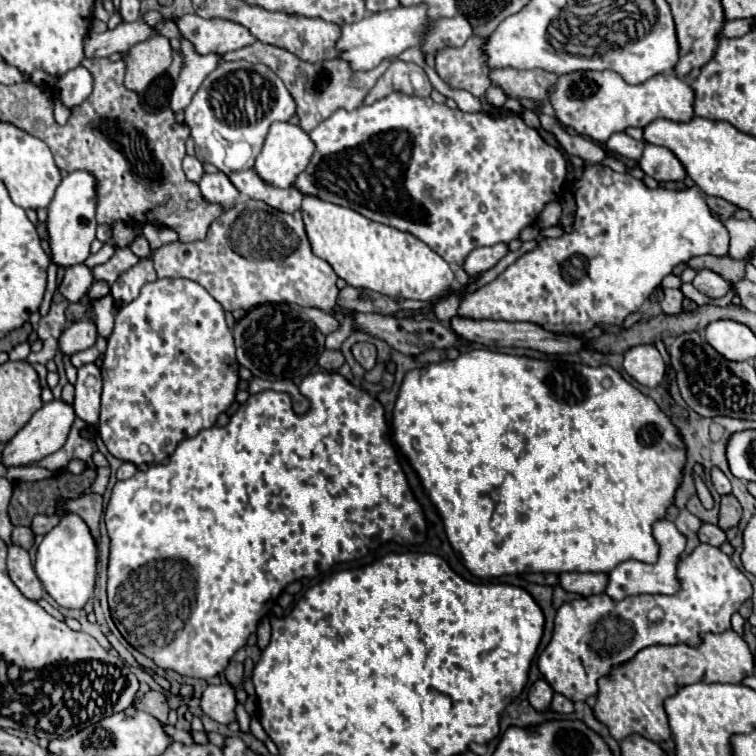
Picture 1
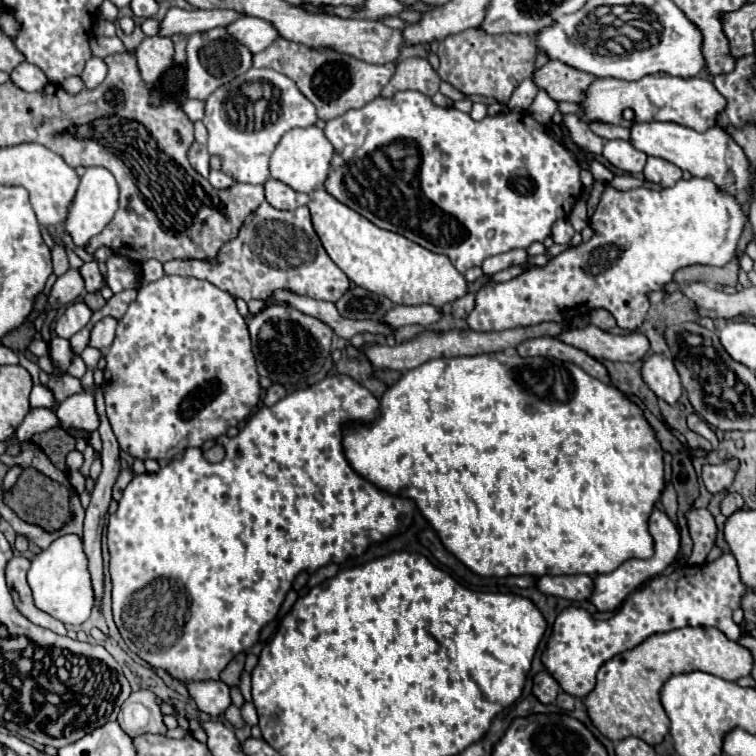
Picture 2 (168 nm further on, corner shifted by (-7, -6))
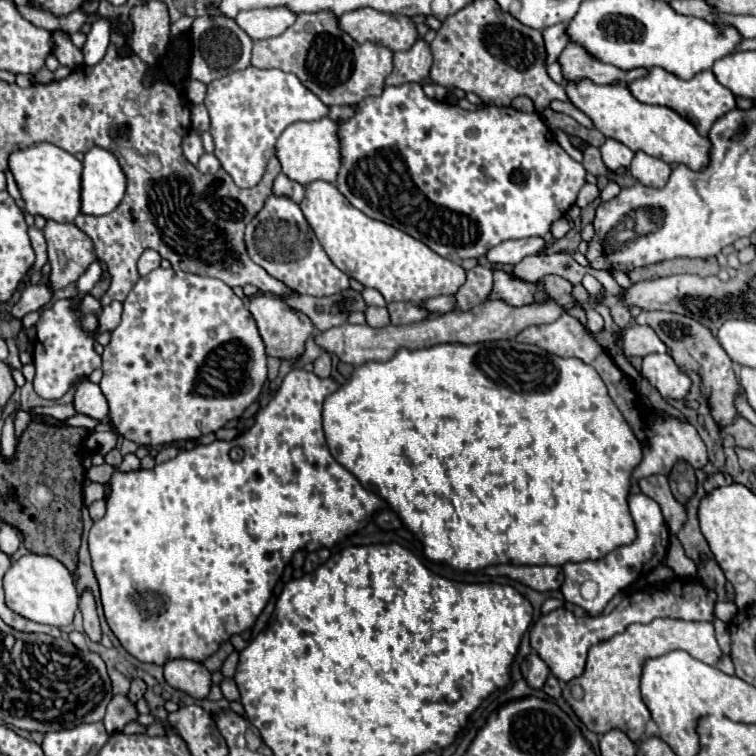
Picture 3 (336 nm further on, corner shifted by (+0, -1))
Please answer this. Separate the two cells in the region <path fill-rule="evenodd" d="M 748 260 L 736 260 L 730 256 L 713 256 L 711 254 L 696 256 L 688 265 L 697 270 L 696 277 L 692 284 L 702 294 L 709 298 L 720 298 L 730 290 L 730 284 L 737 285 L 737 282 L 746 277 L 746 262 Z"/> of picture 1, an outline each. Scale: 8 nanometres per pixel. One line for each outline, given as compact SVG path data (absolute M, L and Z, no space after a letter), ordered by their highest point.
M711 254L696 256L688 265L694 270L712 270L716 274L720 274L724 280L737 285L737 282L746 277L746 262L748 260L736 260L730 256L713 256Z
M699 270L692 284L702 294L709 296L709 298L720 298L726 295L730 290L730 284L720 274L712 272L712 270Z

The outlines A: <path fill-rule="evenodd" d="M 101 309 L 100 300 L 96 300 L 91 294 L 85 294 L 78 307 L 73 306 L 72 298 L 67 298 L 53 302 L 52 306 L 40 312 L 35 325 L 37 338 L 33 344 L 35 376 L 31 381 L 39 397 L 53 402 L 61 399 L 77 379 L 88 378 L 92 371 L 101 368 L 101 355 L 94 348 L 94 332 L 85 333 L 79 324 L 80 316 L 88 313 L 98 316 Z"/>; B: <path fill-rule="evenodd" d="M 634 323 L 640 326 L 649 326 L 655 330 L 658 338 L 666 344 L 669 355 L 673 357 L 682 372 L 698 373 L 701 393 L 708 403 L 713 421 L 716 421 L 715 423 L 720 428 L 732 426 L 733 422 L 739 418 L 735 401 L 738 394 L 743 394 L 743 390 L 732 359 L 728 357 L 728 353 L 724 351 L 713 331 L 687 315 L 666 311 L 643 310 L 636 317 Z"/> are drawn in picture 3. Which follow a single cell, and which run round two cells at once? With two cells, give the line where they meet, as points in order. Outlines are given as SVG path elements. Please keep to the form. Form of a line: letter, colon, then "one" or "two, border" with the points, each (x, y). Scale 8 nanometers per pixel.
A: one
B: one

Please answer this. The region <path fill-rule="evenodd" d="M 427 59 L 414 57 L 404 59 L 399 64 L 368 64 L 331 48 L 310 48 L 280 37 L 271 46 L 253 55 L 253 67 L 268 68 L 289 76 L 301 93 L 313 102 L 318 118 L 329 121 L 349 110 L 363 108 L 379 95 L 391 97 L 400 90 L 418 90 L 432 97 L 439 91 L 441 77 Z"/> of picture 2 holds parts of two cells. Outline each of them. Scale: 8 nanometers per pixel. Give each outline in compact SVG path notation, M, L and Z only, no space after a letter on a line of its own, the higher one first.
M282 37L277 38L265 50L253 55L253 67L268 68L289 76L297 84L301 93L313 102L318 118L324 121L333 120L333 118L343 116L349 110L363 108L366 104L371 103L371 101L381 95L384 86L389 83L389 80L391 80L396 71L396 63L394 62L368 64L368 62L363 62L363 60L350 56L350 54L342 54L342 52L331 48L310 48L305 46L305 44L291 42L291 40Z
M414 57L397 63L395 74L384 86L381 95L391 97L400 90L418 90L432 97L439 91L441 77L427 59Z

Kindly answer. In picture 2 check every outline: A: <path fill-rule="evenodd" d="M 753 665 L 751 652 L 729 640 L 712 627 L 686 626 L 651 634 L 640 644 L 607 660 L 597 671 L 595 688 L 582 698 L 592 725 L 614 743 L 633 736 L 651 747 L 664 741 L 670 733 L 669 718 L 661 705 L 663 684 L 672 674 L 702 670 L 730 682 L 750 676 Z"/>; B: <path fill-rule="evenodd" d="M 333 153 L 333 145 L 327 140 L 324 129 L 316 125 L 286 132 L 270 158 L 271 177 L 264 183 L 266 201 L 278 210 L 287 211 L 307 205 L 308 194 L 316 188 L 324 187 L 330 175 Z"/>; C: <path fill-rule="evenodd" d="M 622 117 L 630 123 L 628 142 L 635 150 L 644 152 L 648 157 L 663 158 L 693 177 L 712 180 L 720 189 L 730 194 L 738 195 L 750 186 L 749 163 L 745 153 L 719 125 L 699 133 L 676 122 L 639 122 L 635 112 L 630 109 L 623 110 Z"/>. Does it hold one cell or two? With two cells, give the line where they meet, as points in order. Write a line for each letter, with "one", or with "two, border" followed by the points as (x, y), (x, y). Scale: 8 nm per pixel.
A: one
B: two, border (271, 177), (283, 181), (296, 191), (307, 194)
C: one

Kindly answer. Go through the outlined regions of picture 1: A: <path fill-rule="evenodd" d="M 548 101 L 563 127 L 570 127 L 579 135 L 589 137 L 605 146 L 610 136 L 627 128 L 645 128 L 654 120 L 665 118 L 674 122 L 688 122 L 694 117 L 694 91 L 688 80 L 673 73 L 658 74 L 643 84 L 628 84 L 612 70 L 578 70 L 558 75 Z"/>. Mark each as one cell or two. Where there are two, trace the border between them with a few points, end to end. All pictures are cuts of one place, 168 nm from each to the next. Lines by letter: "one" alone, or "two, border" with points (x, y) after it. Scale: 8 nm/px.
A: one

